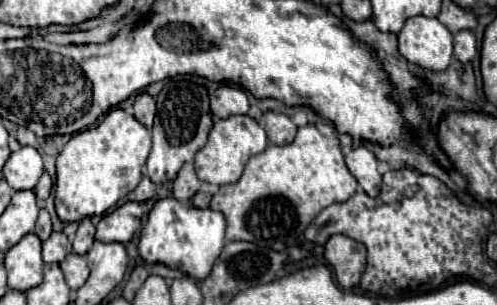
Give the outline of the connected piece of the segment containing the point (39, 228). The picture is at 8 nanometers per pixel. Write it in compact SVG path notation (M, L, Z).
M41 208L39 212L39 220L37 220L37 226L33 230L41 240L47 240L49 234L51 234L51 218L49 218L49 212L45 208Z

